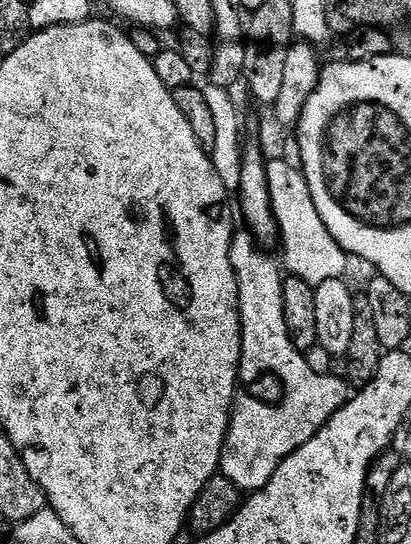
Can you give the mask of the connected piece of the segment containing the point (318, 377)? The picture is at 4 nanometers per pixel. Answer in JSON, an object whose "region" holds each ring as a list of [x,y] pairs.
{"region":[[[248,230],[237,231],[232,237],[232,265],[240,299],[238,380],[242,387],[232,402],[219,471],[240,490],[259,490],[268,480],[269,469],[252,468],[252,460],[265,460],[270,468],[275,467],[342,403],[339,382],[308,365],[305,353],[286,326],[282,268],[280,272],[279,266],[259,247],[263,248]]]}

